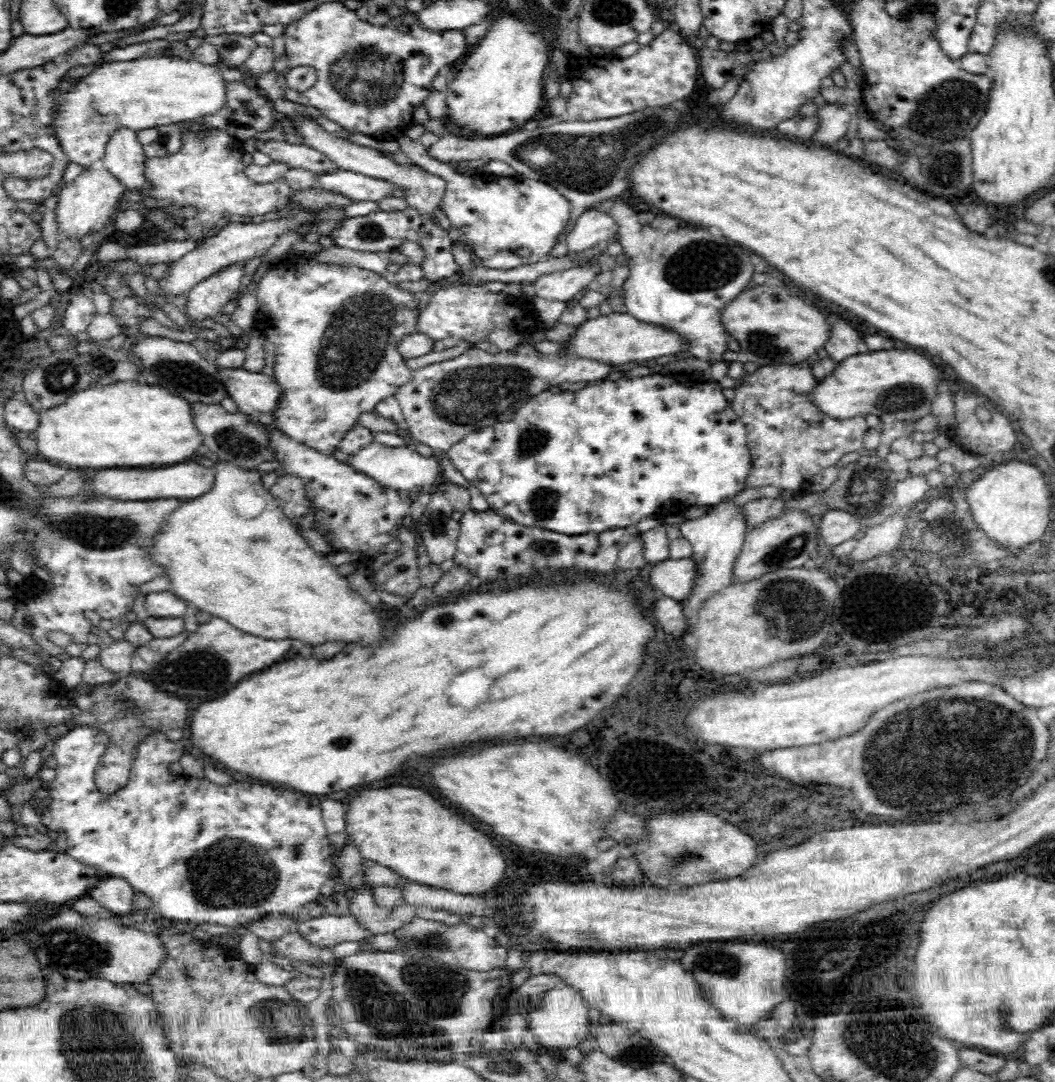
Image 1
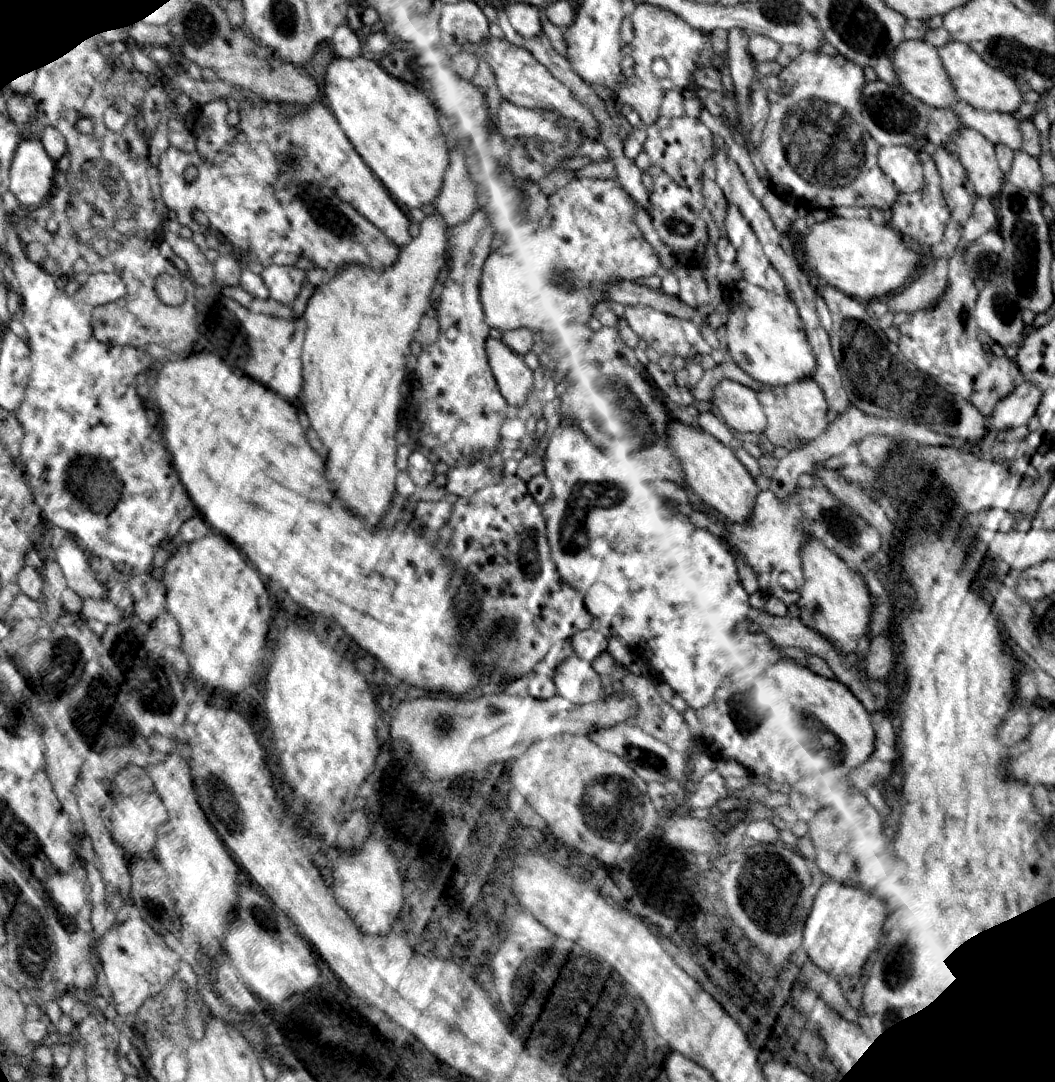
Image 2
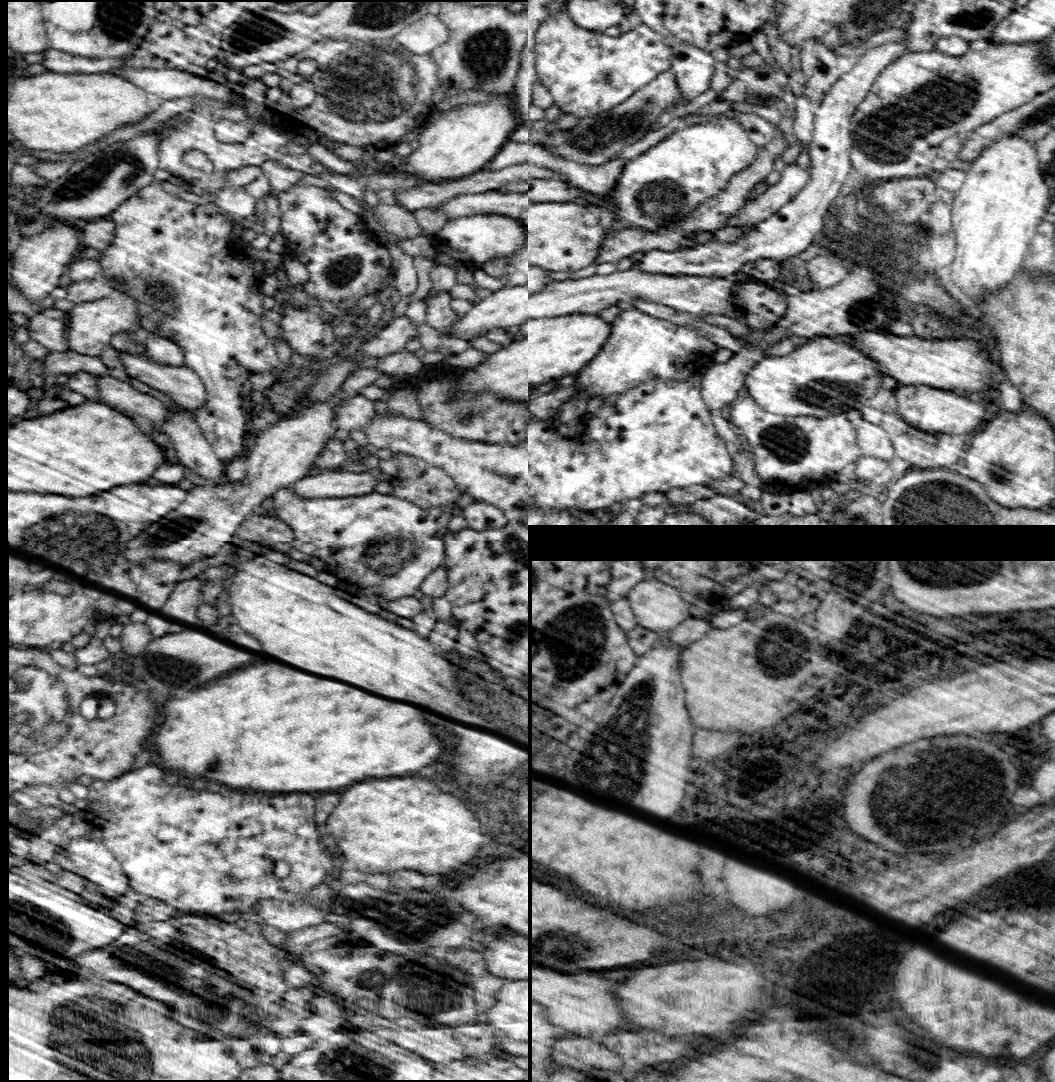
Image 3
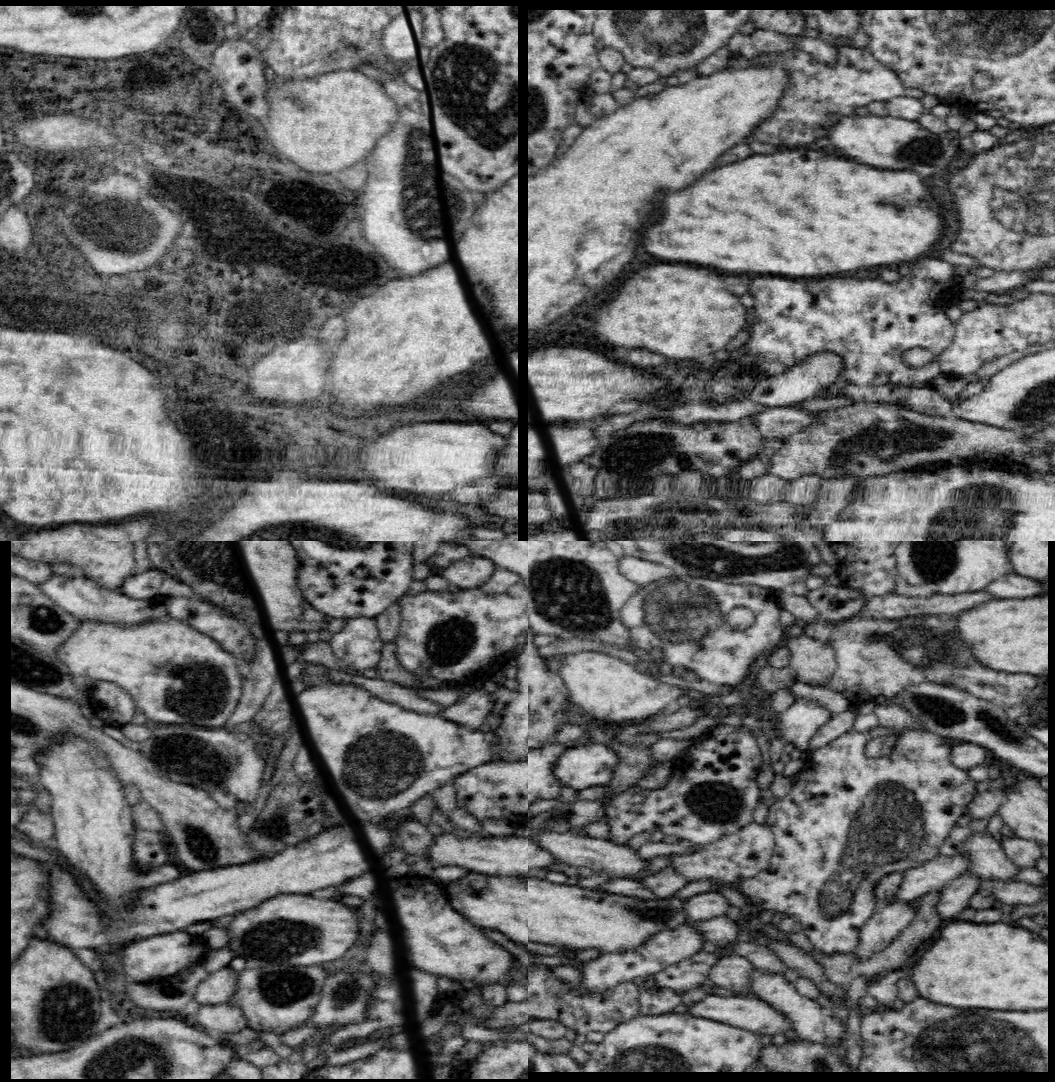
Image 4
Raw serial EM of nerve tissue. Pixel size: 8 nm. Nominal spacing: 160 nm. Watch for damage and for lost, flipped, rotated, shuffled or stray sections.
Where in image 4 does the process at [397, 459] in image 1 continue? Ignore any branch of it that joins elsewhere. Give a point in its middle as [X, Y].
[745, 1013]

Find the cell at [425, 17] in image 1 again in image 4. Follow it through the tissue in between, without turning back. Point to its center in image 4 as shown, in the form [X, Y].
[636, 571]

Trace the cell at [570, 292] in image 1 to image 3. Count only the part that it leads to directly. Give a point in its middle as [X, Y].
[507, 307]

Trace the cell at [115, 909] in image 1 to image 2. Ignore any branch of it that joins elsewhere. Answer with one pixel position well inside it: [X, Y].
[9, 381]

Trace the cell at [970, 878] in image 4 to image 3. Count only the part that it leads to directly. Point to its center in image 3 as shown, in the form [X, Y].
[109, 391]

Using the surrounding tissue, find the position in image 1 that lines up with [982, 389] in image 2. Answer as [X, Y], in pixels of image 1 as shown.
[658, 78]

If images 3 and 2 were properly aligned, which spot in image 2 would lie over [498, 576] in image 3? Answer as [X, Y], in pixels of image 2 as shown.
[492, 536]

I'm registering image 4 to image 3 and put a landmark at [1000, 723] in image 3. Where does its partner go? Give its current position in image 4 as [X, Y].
[50, 155]

